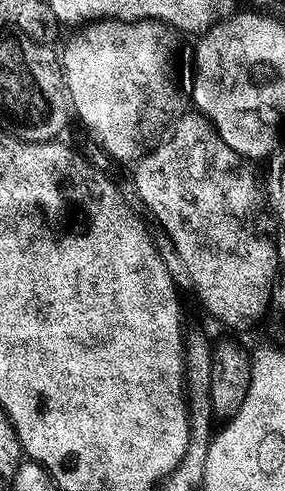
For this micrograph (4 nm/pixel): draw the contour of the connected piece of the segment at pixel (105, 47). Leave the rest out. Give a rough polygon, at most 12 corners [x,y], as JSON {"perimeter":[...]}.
{"perimeter":[[98,19],[61,59],[82,125],[139,160],[190,106],[154,19]]}

